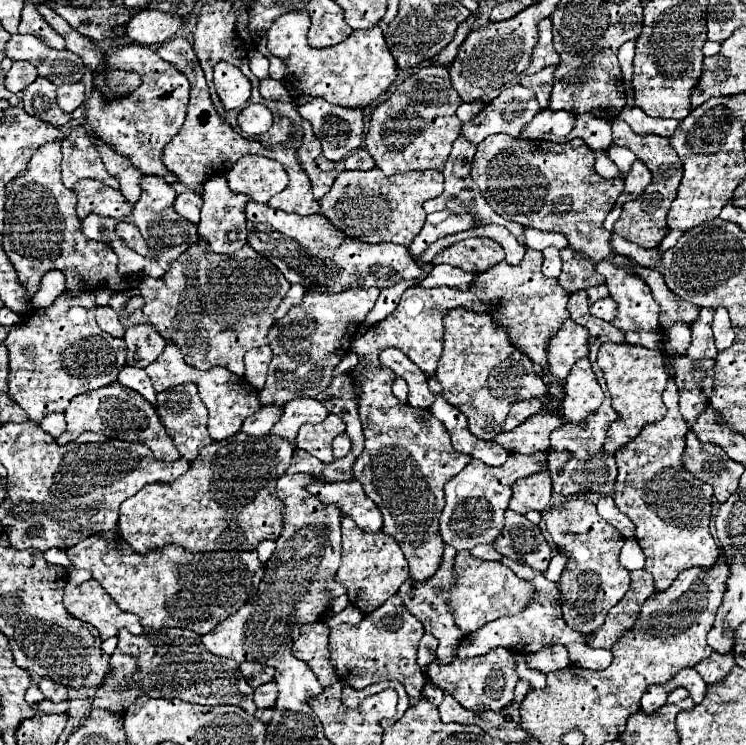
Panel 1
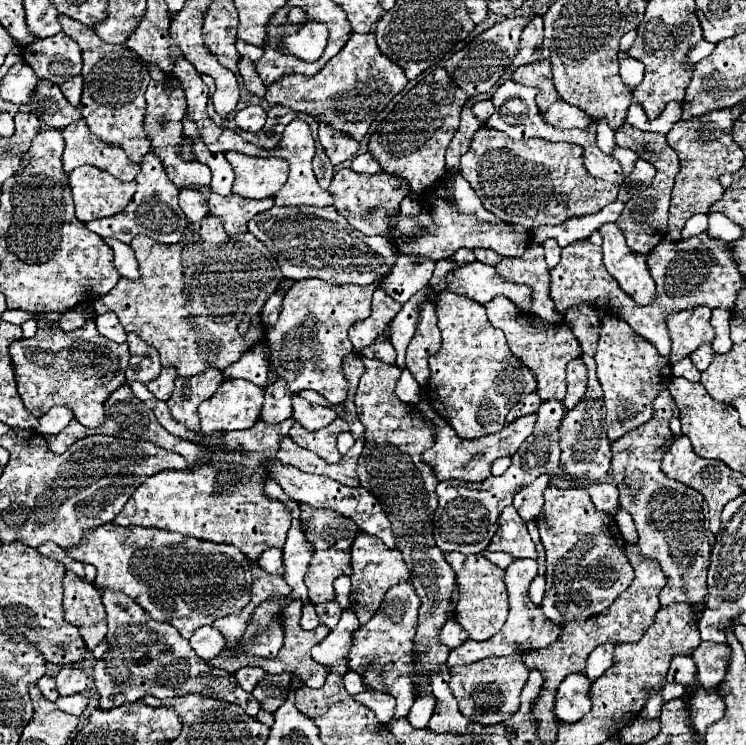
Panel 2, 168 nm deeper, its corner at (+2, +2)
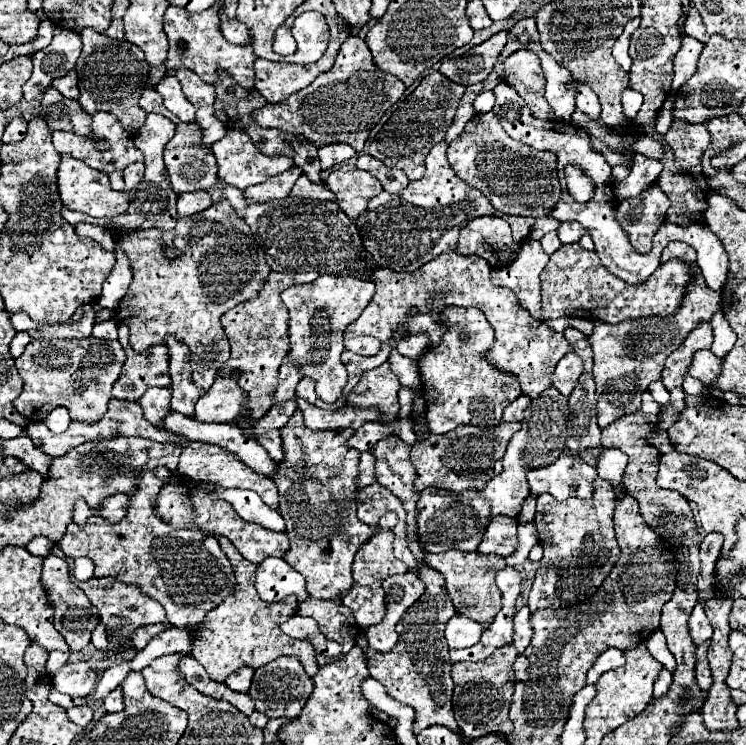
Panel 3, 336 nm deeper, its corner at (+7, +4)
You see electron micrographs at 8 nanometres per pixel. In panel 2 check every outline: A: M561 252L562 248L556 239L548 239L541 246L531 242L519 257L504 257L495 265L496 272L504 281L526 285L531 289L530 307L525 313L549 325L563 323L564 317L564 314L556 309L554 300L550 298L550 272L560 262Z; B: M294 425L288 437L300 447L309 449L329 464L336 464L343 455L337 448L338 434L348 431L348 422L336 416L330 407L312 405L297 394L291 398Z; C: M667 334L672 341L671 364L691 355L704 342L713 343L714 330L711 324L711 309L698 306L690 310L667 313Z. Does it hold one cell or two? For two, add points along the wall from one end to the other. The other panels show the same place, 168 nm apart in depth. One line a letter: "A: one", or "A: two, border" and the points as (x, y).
A: two, border (541, 245), (544, 260), (550, 270)
B: two, border (337, 418), (334, 418), (324, 427), (315, 430), (308, 430), (295, 422)
C: one

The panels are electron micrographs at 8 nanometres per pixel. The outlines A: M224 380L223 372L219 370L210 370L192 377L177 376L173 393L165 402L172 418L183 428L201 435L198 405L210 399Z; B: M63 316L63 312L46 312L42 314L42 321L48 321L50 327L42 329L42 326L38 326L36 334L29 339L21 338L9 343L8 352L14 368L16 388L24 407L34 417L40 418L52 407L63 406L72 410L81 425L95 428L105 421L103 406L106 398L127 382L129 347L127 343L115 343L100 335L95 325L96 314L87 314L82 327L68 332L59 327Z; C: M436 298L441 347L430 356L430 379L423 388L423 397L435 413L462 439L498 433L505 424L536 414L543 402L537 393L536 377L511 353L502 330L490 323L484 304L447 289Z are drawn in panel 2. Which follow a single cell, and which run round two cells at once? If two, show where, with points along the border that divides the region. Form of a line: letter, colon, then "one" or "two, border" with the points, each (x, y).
A: one
B: one
C: two, border (536, 393), (526, 394), (506, 414), (505, 420), (507, 422)

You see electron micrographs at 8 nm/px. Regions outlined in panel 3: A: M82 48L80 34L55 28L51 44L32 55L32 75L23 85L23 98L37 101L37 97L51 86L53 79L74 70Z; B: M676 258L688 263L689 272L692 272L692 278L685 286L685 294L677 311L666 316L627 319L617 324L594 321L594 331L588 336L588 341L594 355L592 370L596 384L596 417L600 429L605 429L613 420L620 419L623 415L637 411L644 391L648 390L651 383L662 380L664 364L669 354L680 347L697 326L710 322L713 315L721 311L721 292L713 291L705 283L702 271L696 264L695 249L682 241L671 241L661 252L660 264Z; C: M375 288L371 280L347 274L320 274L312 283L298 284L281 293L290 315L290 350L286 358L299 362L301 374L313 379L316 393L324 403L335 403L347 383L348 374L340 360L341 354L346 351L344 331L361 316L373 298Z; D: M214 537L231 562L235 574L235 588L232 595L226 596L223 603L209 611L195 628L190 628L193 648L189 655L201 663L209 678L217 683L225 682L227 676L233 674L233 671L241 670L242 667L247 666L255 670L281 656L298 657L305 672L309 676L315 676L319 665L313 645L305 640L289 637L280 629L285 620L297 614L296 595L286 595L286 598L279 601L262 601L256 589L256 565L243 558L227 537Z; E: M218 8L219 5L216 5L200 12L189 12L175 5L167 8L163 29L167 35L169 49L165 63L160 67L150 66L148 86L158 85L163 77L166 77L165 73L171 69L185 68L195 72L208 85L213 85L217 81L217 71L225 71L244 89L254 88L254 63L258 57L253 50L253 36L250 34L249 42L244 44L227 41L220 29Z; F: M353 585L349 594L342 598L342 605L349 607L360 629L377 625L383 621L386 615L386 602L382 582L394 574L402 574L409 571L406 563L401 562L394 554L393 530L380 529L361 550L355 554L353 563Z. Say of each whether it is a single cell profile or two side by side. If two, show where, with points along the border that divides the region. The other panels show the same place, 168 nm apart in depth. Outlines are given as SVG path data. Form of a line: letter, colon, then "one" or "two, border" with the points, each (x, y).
A: one
B: one
C: one
D: one
E: one
F: one

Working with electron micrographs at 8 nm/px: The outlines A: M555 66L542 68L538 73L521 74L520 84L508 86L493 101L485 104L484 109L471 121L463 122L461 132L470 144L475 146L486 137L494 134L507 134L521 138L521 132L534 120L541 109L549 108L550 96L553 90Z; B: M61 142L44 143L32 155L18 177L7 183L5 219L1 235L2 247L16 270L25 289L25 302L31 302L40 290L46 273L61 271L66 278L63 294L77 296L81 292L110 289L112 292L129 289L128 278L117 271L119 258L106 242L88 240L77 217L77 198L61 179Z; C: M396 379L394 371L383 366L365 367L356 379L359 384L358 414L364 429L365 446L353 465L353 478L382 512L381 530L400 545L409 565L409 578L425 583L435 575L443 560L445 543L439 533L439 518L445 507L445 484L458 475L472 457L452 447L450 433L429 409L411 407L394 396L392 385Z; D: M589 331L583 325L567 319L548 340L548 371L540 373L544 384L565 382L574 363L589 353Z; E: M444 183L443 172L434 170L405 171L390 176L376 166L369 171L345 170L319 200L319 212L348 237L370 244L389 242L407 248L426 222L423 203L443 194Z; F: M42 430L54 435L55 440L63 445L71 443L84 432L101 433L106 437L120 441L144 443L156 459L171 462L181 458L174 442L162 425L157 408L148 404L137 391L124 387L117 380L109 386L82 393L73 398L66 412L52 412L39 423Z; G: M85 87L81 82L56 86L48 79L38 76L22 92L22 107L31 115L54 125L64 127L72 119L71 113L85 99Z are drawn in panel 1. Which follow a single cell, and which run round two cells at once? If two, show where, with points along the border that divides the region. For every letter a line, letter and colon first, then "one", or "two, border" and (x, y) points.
A: two, border (520, 84), (529, 88), (534, 93), (541, 108)
B: one
C: one
D: one
E: one
F: two, border (65, 412), (65, 429), (55, 435)
G: two, border (57, 86), (55, 101), (61, 110), (70, 114)

